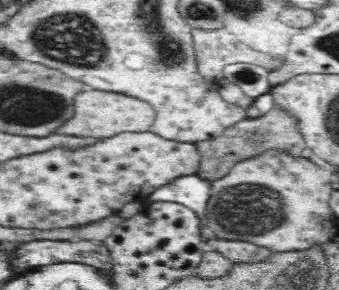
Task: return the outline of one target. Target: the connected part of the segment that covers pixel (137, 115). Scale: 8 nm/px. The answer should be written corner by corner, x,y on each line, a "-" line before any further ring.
88,89
90,92
78,93
74,100
76,110
70,120
65,120
62,126
54,129
56,134
66,136
78,136
80,138
92,137
96,140
110,138
120,132
148,132
154,122
154,110
146,106
146,102
140,102
130,96
122,94
110,94
100,90

